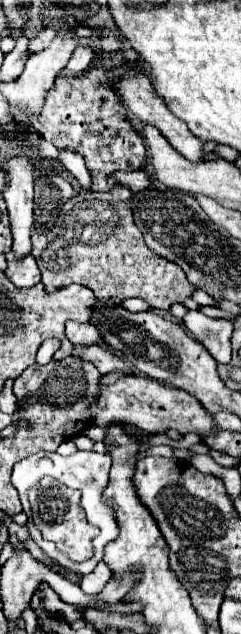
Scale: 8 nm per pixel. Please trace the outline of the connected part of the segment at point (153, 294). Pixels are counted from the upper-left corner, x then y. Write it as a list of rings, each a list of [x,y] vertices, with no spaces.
[[[116,187],[106,193],[86,191],[72,197],[60,211],[60,219],[56,221],[56,227],[52,231],[32,231],[32,245],[32,255],[38,261],[38,267],[42,271],[42,283],[48,293],[58,291],[64,285],[78,283],[92,289],[96,299],[104,303],[122,303],[124,299],[138,297],[144,299],[152,309],[168,311],[170,305],[182,303],[196,291],[196,287],[188,283],[184,271],[180,271],[176,263],[162,259],[146,247],[144,237],[132,219],[130,191],[124,187]]]

